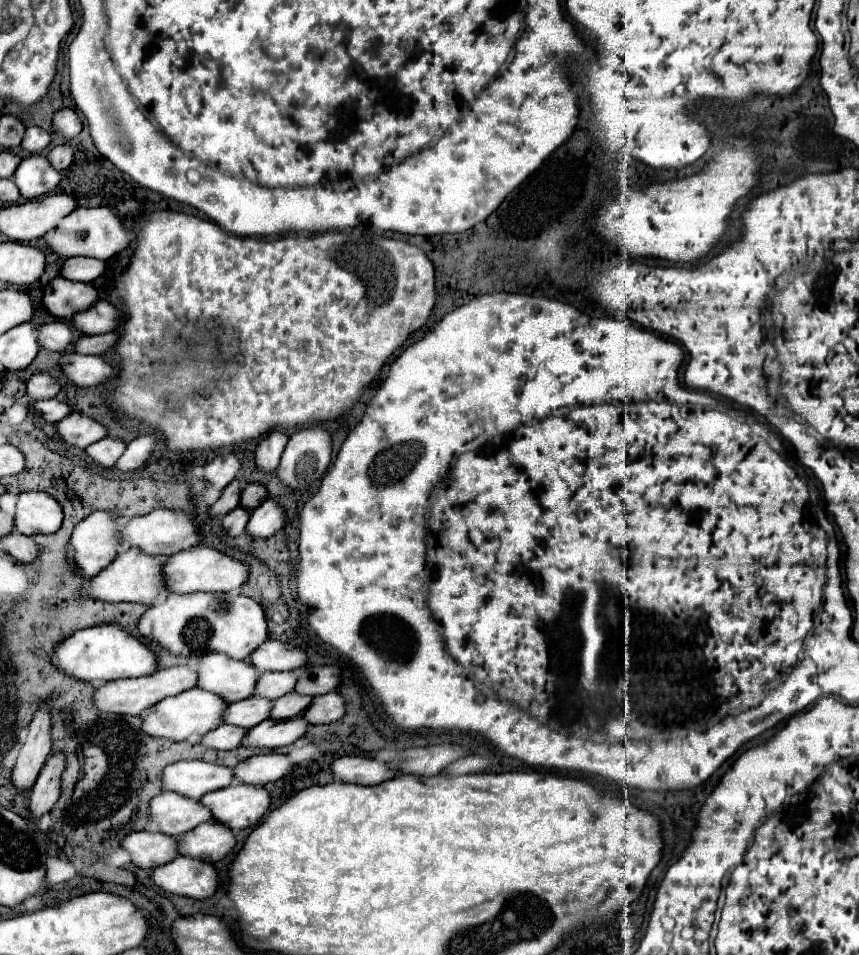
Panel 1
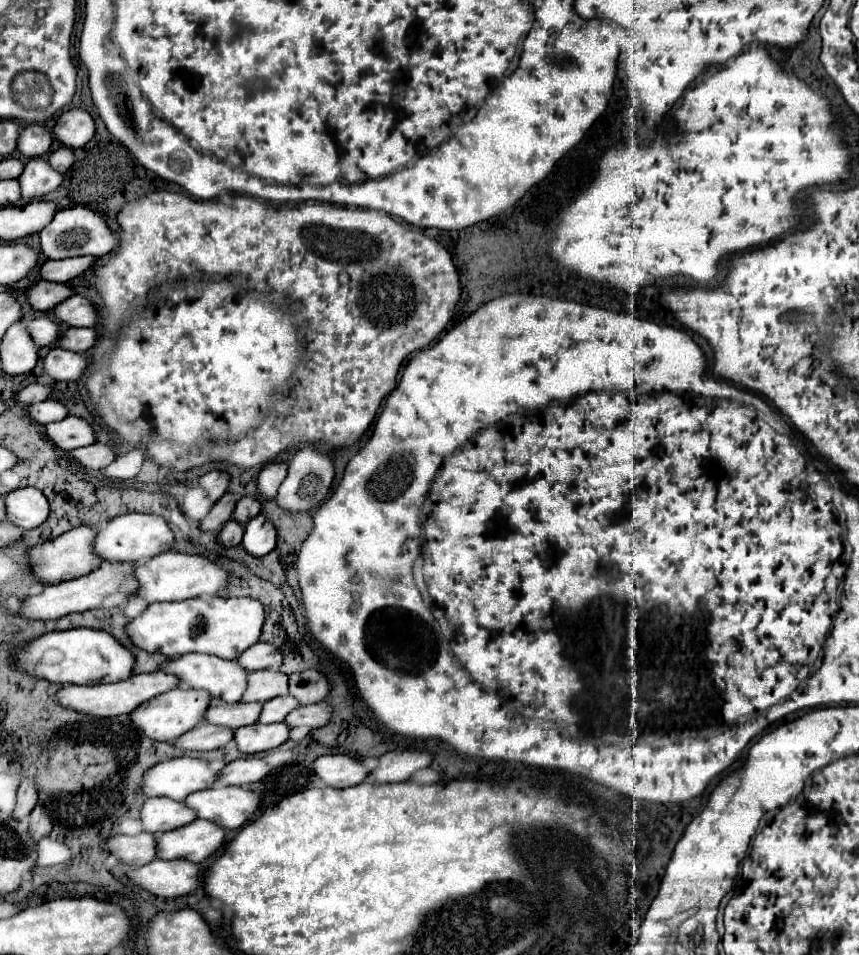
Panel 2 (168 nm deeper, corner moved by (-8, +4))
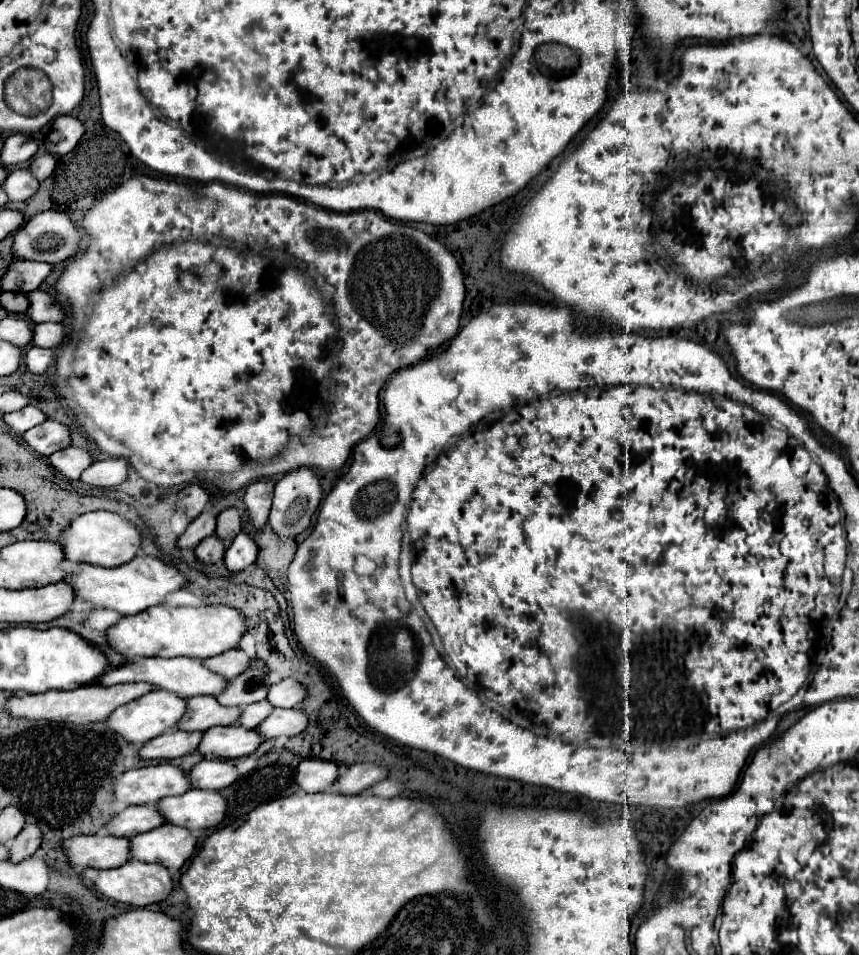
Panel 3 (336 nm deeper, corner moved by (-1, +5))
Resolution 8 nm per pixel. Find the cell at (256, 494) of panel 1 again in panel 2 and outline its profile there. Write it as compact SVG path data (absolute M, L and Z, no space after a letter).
M243 496L239 502L237 502L237 508L235 508L235 520L241 522L241 524L247 524L251 518L255 518L257 514L261 512L261 502L253 496Z

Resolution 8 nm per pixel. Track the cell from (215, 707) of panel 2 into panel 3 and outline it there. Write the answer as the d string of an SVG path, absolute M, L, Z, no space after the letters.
M192 697L186 701L186 713L176 725L180 731L208 731L216 725L234 725L242 707L222 707L216 697Z

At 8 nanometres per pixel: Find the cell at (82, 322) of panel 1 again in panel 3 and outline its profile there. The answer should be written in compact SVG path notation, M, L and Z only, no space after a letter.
M32 291L28 293L28 311L26 315L34 323L44 323L44 321L54 321L60 323L64 321L64 309L44 291Z

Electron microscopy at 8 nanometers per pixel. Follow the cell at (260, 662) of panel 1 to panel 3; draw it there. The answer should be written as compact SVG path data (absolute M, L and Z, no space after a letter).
M230 649L230 651L224 651L216 657L210 657L210 659L204 659L202 661L210 671L218 673L220 677L224 677L226 681L234 679L236 675L244 673L248 667L250 667L250 657L244 653L244 651L238 651L238 649Z

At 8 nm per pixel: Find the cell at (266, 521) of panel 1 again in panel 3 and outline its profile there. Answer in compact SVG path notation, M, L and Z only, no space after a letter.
M240 533L226 549L224 565L230 573L238 573L238 571L246 569L248 565L252 565L256 561L256 555L258 555L258 547L252 541L252 537L246 533Z

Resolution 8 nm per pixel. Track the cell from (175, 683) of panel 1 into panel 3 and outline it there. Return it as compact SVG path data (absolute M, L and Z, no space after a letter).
M122 683L112 687L102 685L82 685L72 691L46 691L40 695L14 695L6 703L6 711L12 717L18 719L46 719L46 721L58 721L58 723L76 723L76 725L88 725L96 721L104 721L116 707L130 703L132 699L138 699L152 691L148 683Z

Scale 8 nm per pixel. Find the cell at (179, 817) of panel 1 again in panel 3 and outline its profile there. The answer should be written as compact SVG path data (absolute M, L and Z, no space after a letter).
M132 805L106 823L106 831L114 837L134 837L166 823L154 805Z

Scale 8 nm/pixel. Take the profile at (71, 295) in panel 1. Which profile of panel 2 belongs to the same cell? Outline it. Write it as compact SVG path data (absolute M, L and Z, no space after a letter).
M39 280L27 294L29 294L29 302L35 310L47 312L47 310L55 308L55 304L61 304L63 300L67 300L67 296L73 296L75 290L69 288L67 284Z

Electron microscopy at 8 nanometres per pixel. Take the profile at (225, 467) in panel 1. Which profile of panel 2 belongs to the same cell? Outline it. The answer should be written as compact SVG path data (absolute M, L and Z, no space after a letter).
M211 470L211 472L207 472L205 476L199 478L199 486L203 490L207 490L207 494L213 502L217 502L227 492L229 474L225 470Z

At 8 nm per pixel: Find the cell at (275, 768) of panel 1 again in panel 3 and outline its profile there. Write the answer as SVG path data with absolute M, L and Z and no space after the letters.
M214 759L214 761L200 761L192 767L192 771L188 773L190 777L190 785L194 789L224 789L228 785L232 785L238 779L238 771L232 763L222 761L222 759Z

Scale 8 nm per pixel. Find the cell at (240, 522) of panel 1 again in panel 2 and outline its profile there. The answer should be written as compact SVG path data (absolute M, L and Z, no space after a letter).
M229 520L219 532L219 542L223 546L239 546L243 540L243 532L243 524L237 524L237 520Z

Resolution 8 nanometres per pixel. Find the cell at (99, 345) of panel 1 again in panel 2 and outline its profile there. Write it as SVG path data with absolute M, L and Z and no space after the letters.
M69 328L57 342L57 346L67 348L71 352L87 352L97 342L97 332L93 328Z

